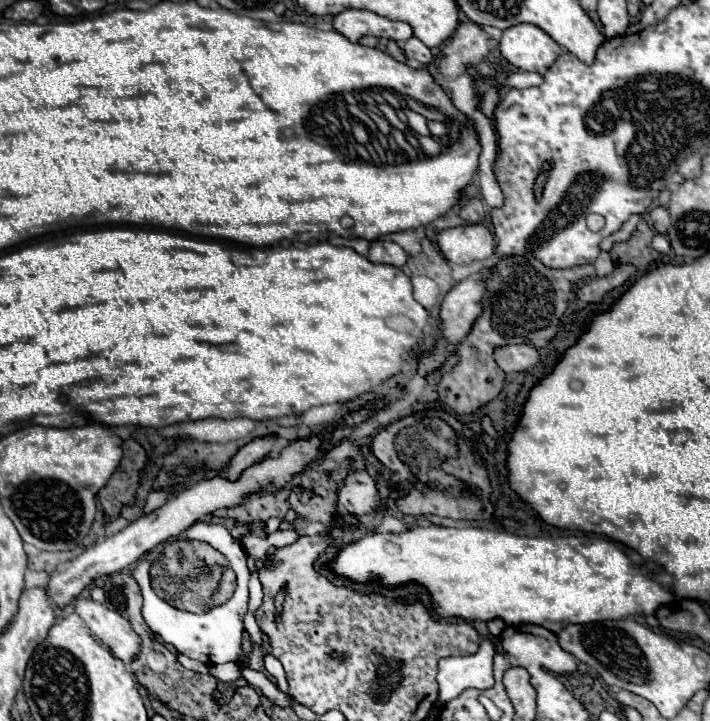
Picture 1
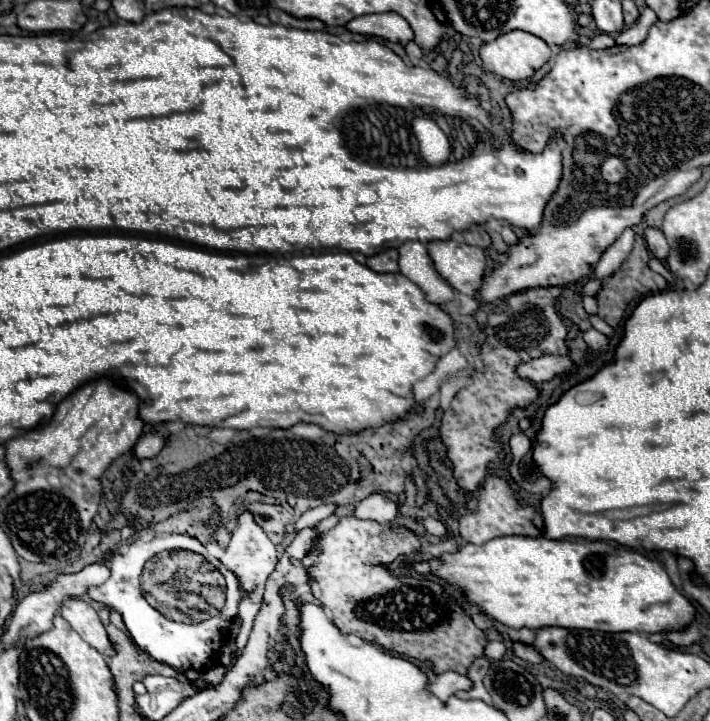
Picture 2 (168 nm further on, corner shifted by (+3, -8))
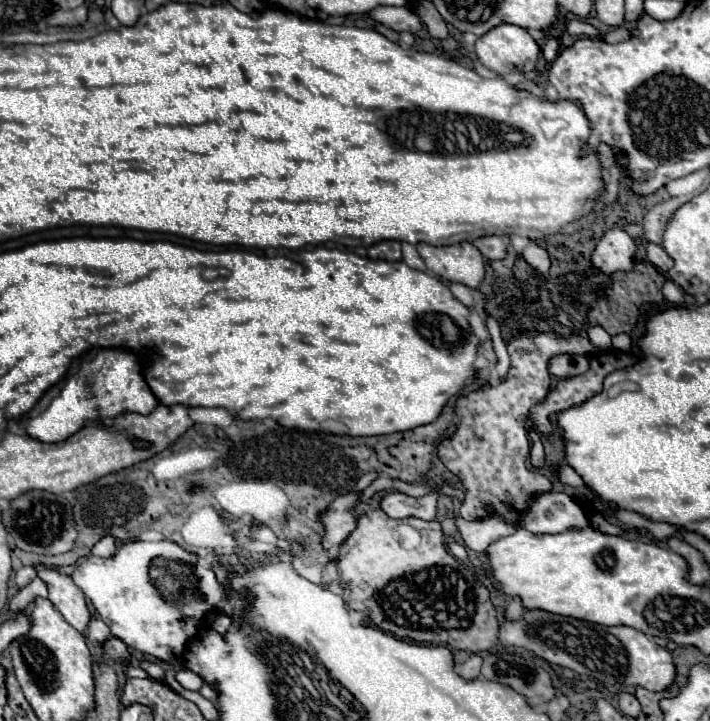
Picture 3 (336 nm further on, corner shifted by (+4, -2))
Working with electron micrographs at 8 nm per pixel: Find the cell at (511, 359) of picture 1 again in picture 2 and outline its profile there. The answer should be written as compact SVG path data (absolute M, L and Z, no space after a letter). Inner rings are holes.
M540 356L530 362L522 362L516 366L516 374L530 382L544 382L552 380L556 374L568 370L572 366L570 358L562 356Z

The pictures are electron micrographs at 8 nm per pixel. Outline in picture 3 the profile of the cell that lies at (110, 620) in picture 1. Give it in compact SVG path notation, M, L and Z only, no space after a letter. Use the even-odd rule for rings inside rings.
M33 564L37 576L47 584L49 590L49 600L55 604L55 608L63 614L63 618L79 632L85 632L89 622L91 622L91 614L87 610L85 604L85 596L81 592L79 586L75 586L75 582L71 580L71 576L55 572L53 566L47 564Z

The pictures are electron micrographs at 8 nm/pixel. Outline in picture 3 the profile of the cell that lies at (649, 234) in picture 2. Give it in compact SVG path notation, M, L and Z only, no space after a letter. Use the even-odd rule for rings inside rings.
M647 244L647 260L659 270L659 272L667 272L669 268L673 268L673 260L665 254L663 246L657 244Z

